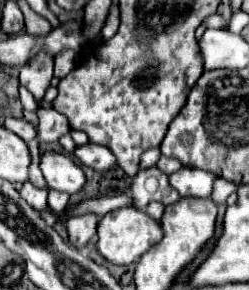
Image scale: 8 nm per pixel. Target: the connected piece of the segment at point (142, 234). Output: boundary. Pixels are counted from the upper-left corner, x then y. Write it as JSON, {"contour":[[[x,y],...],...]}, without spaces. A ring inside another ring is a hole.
{"contour":[[[124,207],[116,209],[104,215],[104,219],[98,223],[98,243],[96,249],[100,251],[102,257],[116,265],[130,265],[138,261],[150,247],[160,243],[162,239],[162,225],[160,221],[152,219],[146,211],[134,209],[134,207]]]}

